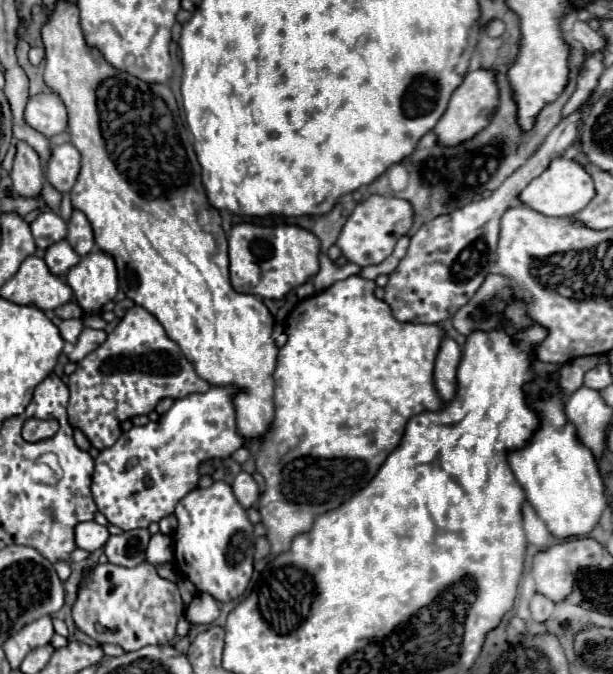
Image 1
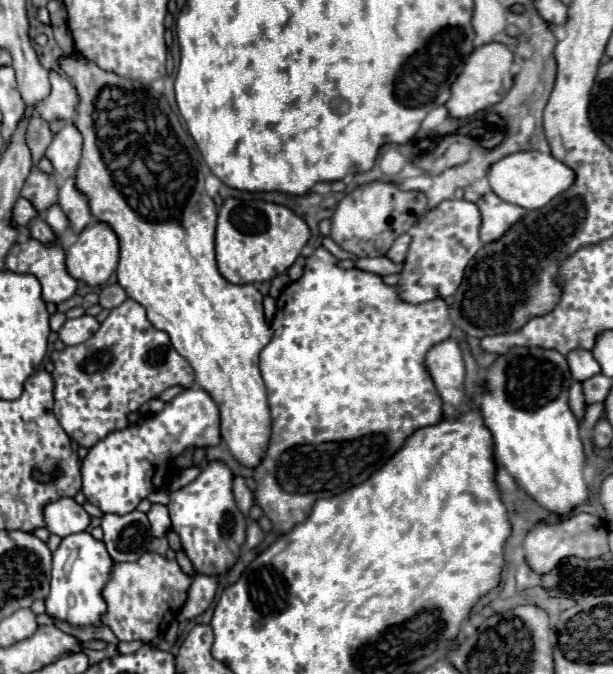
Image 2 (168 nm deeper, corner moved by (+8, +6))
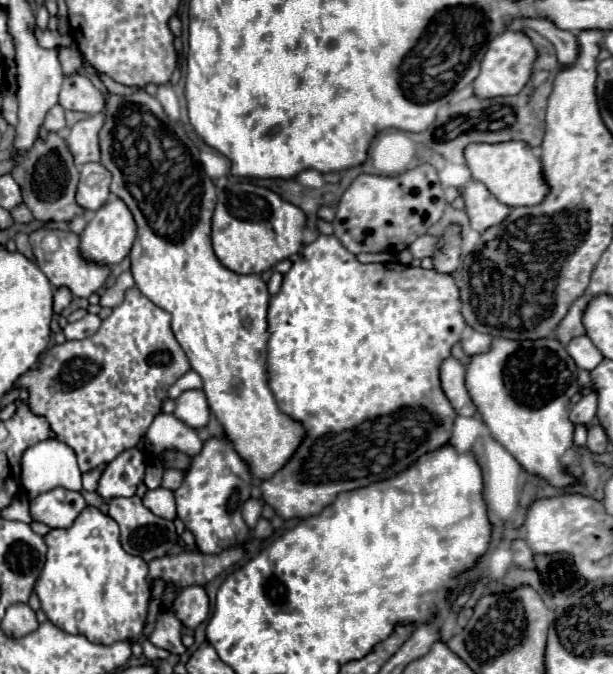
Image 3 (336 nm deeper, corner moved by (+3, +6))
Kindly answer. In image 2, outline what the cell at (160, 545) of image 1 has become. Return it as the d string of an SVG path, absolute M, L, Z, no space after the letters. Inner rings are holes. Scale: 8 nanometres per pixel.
M153 504L149 514L147 514L149 522L151 522L151 532L153 532L153 538L163 538L167 536L169 528L171 528L171 520L169 520L169 514L167 514L167 506L161 506L161 504Z

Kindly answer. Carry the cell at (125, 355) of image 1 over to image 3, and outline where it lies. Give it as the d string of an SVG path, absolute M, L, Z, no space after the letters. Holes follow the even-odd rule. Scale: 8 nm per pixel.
M134 286L126 290L122 304L102 320L96 334L78 342L52 346L36 368L30 368L16 380L16 386L28 390L26 402L30 412L46 418L54 436L76 452L78 466L84 474L100 464L108 464L124 450L136 448L154 416L160 412L162 402L168 398L168 388L188 370L190 362L172 334L170 314L158 308Z

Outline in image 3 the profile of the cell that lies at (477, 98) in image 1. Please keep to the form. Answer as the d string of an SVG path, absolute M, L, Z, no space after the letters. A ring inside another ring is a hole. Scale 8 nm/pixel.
M506 30L500 36L496 36L486 50L486 56L482 60L482 68L478 78L474 80L474 94L478 98L494 98L494 96L512 96L518 94L532 74L532 64L536 60L536 48L532 40L524 32Z

